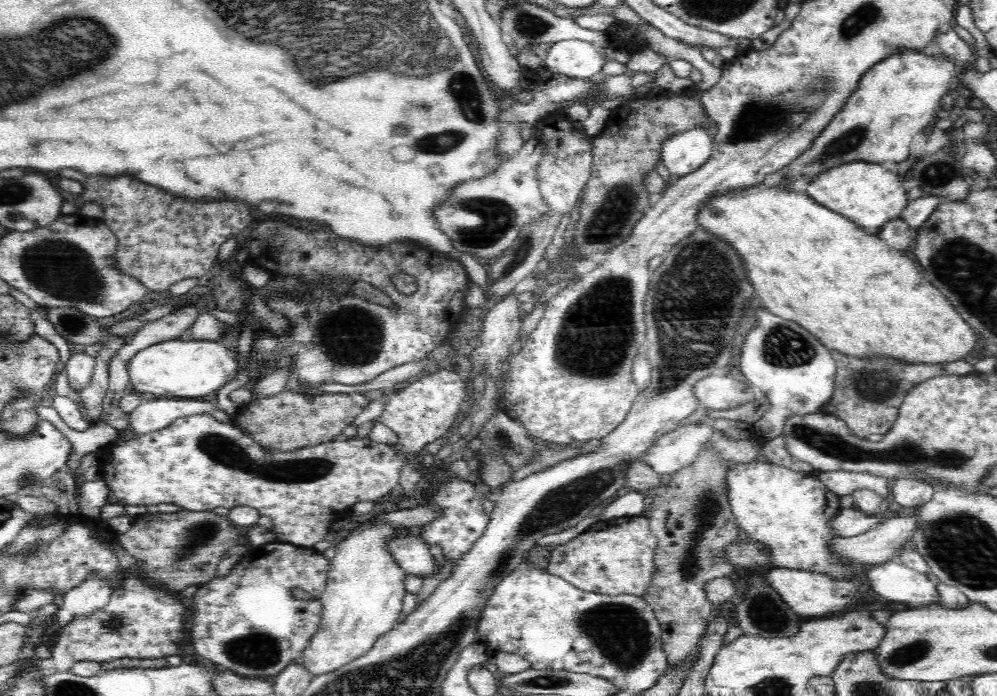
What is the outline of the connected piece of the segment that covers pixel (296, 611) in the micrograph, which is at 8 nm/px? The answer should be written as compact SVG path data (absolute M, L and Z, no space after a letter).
M276 541L260 548L252 548L241 552L240 561L232 568L232 572L230 572L228 576L224 576L224 578L215 577L208 583L202 584L192 598L194 610L196 610L194 619L195 622L191 628L188 628L188 631L196 654L212 661L222 670L230 670L238 675L244 676L244 678L274 680L276 678L275 676L279 672L282 672L288 664L299 659L301 652L305 648L308 648L308 644L310 644L312 636L314 636L314 634L316 634L316 632L320 629L320 622L323 618L322 612L324 612L324 607L322 607L322 603L319 598L322 597L322 594L324 594L324 590L327 586L330 562L331 560L316 552L316 550L312 547L298 547L297 545L291 543L281 543L280 541Z

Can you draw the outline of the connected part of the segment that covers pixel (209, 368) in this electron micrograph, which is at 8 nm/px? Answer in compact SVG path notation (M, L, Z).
M186 336L148 346L136 352L126 364L129 392L120 398L118 407L130 414L149 396L200 399L212 395L236 378L240 362L236 361L235 351L214 340L192 340Z

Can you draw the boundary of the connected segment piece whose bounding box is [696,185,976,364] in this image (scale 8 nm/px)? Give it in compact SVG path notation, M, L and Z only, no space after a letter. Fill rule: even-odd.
M778 185L776 188L764 188L758 192L746 193L744 190L747 188L740 188L740 190L732 190L732 192L724 192L724 194L716 194L712 196L703 205L703 208L698 212L696 216L696 223L698 228L702 227L708 229L712 234L724 238L724 241L730 242L738 254L742 256L744 260L744 266L748 268L748 278L752 280L754 288L756 288L756 294L758 298L762 300L764 308L770 311L780 318L786 318L786 320L794 320L796 324L800 324L802 328L806 330L812 330L814 336L818 336L818 340L830 348L830 350L838 350L846 356L854 356L854 358L874 358L874 356L888 356L888 358L896 358L900 360L902 364L946 364L948 362L956 362L956 360L962 360L964 356L968 356L974 348L976 348L976 334L974 330L962 322L962 318L958 316L958 312L954 310L954 306L926 280L922 278L922 274L918 272L918 264L914 260L910 260L906 254L902 252L896 252L892 248L888 248L882 239L877 235L868 234L861 226L858 226L855 222L852 222L849 218L842 216L838 212L834 212L831 209L822 207L822 205L812 201L807 193L799 194L796 191L789 190L786 192L780 190Z

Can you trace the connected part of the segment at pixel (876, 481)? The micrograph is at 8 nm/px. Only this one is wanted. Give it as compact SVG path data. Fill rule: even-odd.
M814 470L813 474L822 484L836 495L851 495L860 489L873 490L876 494L885 497L890 494L888 480L868 472L850 472L848 470L835 470L830 472Z

